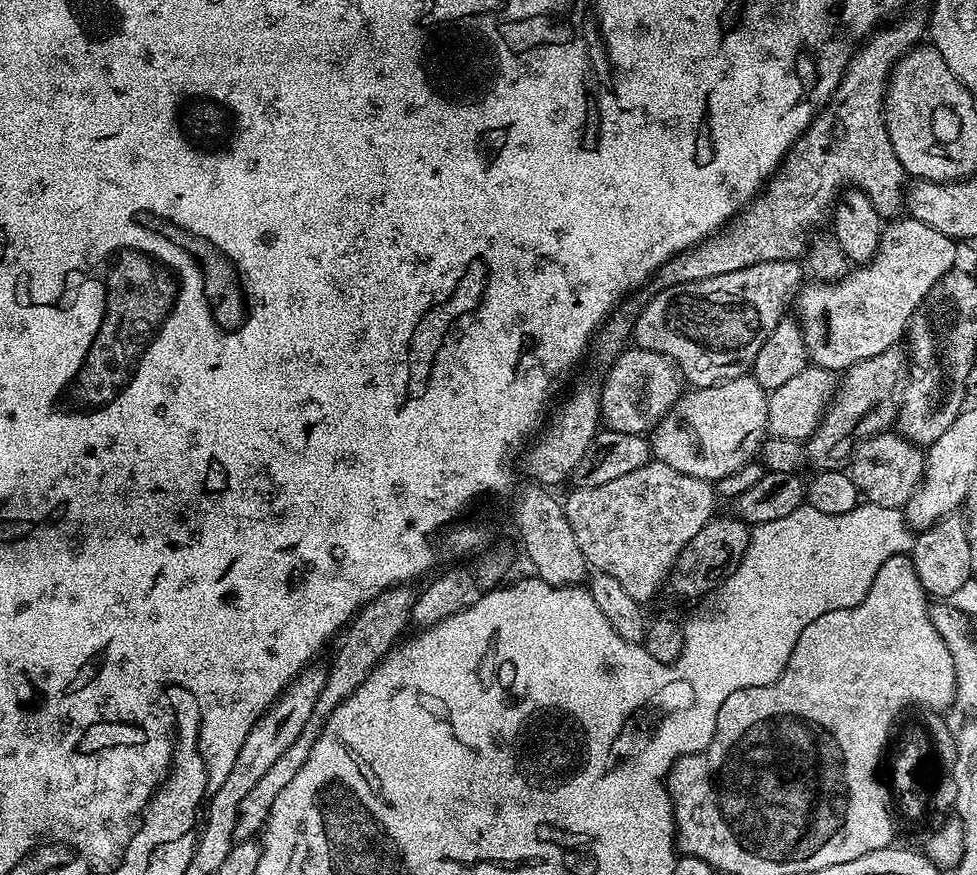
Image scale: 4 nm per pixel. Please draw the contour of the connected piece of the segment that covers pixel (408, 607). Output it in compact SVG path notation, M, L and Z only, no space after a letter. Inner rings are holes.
M397 586L388 588L380 596L375 596L360 609L358 615L347 625L343 633L344 641L340 644L340 649L336 652L336 657L332 660L332 666L327 667L328 677L324 683L322 694L318 694L318 702L314 704L314 715L310 722L298 734L298 742L286 750L286 754L266 770L266 775L242 798L242 806L238 808L238 822L236 823L236 840L250 840L261 835L264 823L268 821L270 810L274 806L274 798L278 798L280 791L285 789L290 778L302 770L306 758L310 758L310 750L314 742L320 737L320 732L324 729L324 721L332 711L339 706L343 700L350 698L358 686L370 678L370 674L375 670L377 664L393 651L396 639L404 632L404 627L410 624L412 614L412 604L415 602L417 593L411 592L411 587Z

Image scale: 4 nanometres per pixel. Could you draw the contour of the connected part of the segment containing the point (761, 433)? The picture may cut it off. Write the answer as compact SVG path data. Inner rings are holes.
M745 374L733 380L724 380L709 388L692 388L685 391L677 400L672 411L656 424L650 433L653 457L666 466L674 466L681 474L690 474L690 478L702 478L715 482L727 475L740 471L748 463L757 459L769 435L768 430L769 393L751 376Z

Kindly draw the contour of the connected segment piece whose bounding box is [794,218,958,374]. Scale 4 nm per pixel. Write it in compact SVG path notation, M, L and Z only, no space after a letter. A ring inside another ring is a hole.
M896 218L889 224L892 225L889 228L887 225L881 231L876 256L867 264L853 267L842 280L832 283L808 282L801 287L794 308L800 311L798 323L804 332L808 359L815 367L829 368L831 372L840 374L851 364L874 358L874 354L882 354L888 348L897 347L905 339L912 315L922 306L930 290L934 290L936 283L947 272L957 267L958 244L946 234L911 218Z

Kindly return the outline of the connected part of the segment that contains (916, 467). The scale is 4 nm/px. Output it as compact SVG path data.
M887 430L861 439L852 450L850 475L861 497L869 504L903 509L908 499L916 493L924 476L926 452L919 444L905 440L895 431Z

